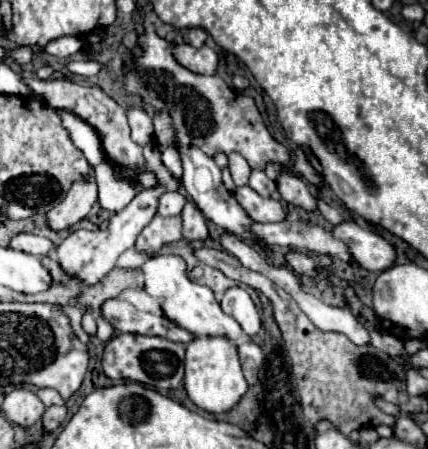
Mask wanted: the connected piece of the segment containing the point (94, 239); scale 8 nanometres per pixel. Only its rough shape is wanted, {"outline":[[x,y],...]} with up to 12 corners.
{"outline":[[143,148],[161,182],[109,218],[75,230],[57,248],[61,268],[97,284],[157,214],[157,198],[179,182],[159,148]]}

